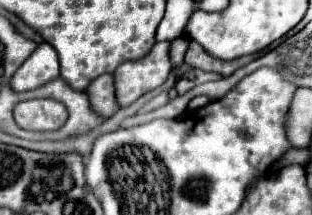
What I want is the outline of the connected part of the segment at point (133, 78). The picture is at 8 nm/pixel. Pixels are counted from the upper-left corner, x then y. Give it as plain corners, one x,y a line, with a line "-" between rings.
156,42
144,58
120,64
120,68
114,72
120,106
128,106
142,94
164,84
172,68
168,46
170,42

